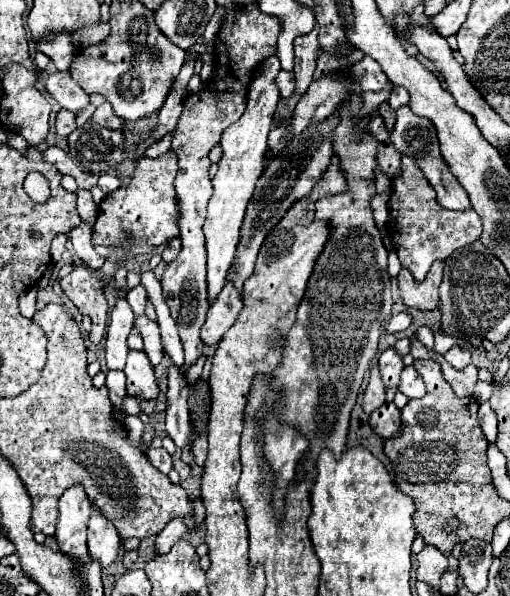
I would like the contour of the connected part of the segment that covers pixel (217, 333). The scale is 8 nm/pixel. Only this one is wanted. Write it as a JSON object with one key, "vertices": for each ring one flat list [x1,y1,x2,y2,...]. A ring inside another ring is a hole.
{"vertices":[[227,282,223,292,219,294,219,298,213,302,213,306,207,312,207,320,201,328,201,340,207,346,217,344,223,338,223,334,235,324,241,308,243,308,243,302,239,292,235,290,231,282]]}

